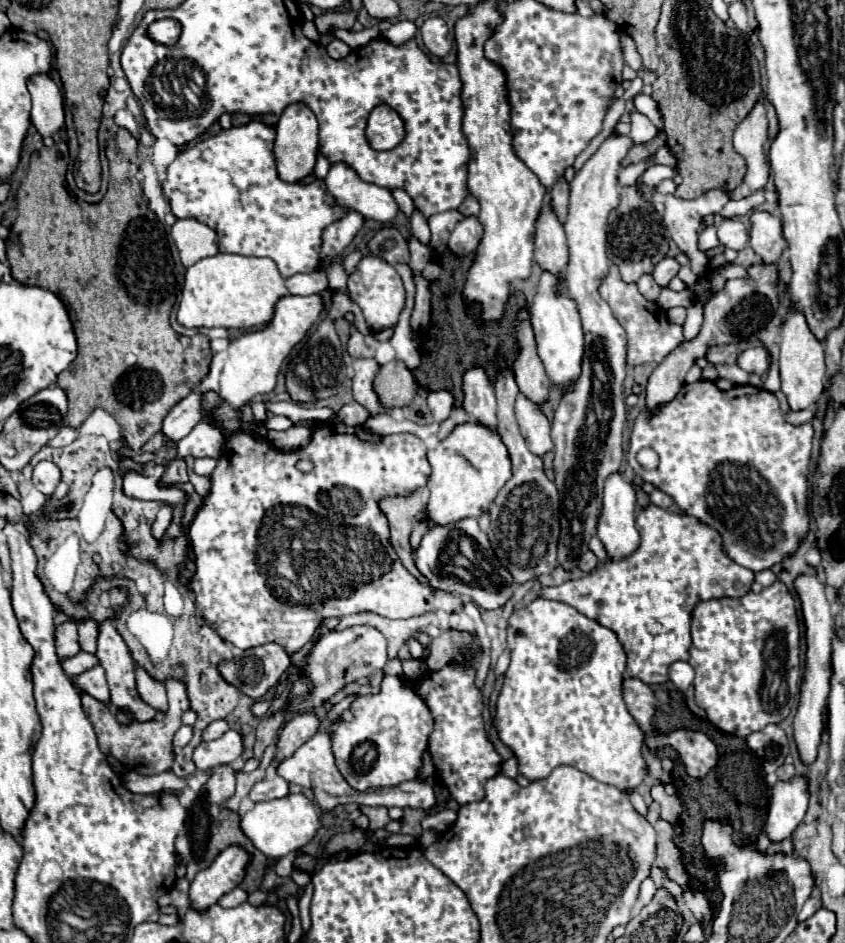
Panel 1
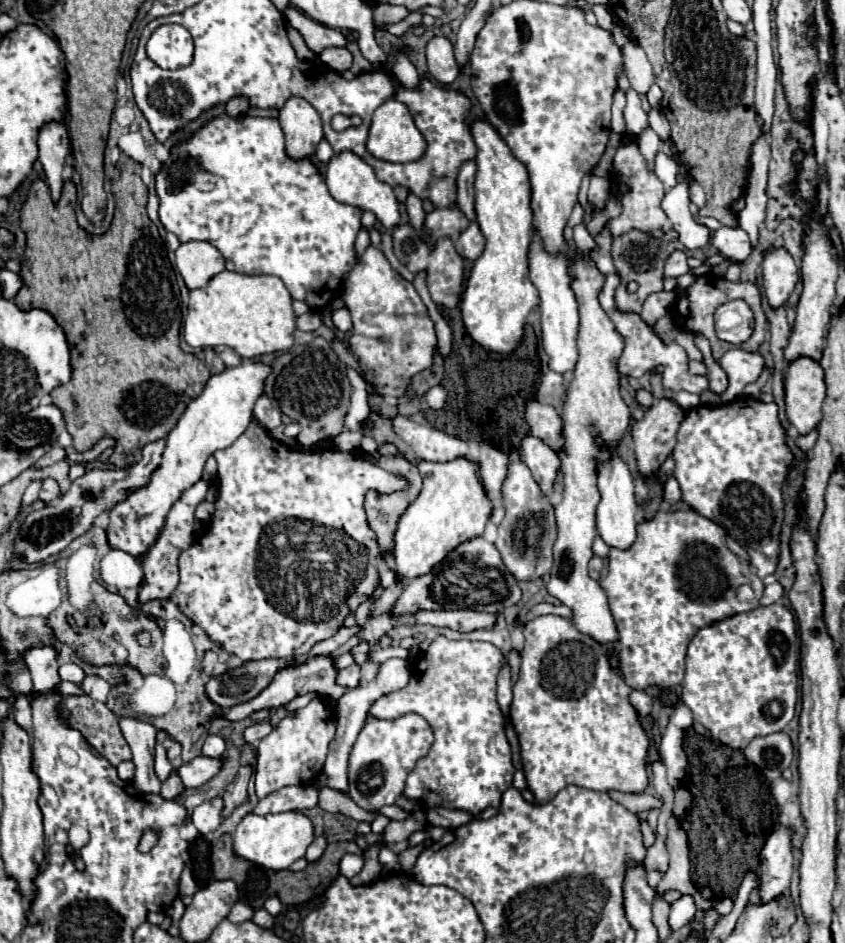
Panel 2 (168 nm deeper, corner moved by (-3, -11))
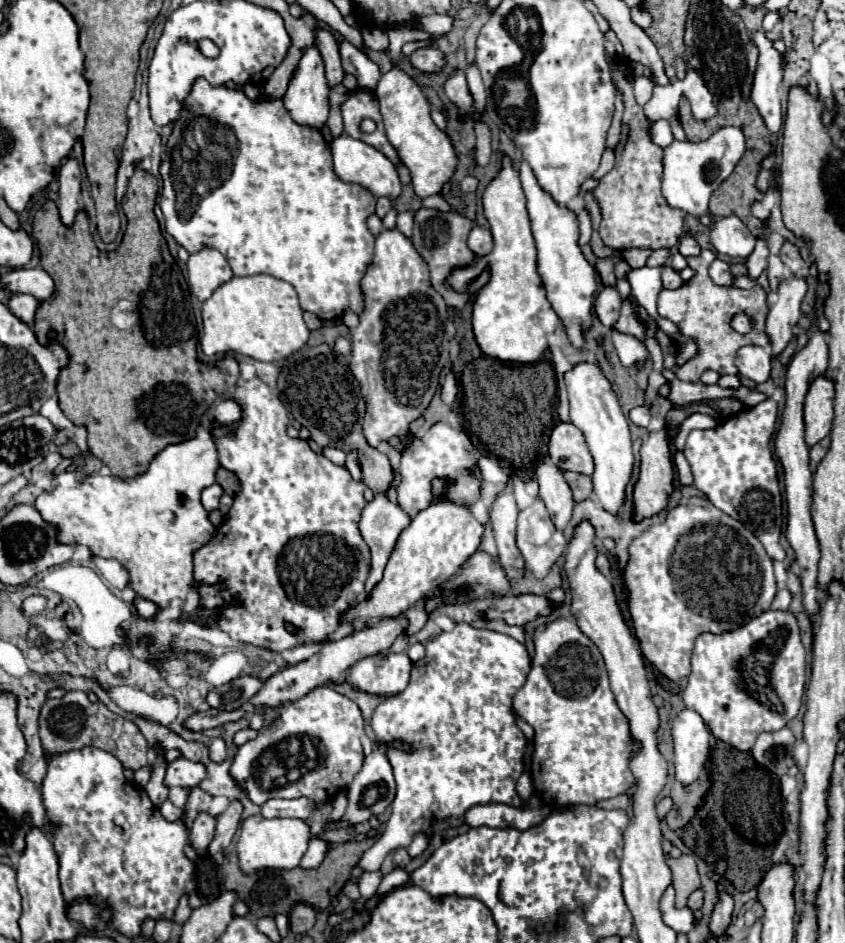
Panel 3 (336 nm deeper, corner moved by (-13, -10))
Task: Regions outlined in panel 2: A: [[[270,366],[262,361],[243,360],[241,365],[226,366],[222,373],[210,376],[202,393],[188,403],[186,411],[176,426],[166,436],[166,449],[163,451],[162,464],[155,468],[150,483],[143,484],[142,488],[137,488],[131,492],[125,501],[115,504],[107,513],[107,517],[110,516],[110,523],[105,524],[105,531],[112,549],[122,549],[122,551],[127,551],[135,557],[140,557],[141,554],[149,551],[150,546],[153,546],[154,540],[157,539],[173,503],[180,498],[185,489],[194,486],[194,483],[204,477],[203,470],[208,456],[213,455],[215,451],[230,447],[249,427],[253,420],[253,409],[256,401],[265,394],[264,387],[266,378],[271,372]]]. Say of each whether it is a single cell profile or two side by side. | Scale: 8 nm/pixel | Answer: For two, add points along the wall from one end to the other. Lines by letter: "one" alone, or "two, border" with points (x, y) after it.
A: one

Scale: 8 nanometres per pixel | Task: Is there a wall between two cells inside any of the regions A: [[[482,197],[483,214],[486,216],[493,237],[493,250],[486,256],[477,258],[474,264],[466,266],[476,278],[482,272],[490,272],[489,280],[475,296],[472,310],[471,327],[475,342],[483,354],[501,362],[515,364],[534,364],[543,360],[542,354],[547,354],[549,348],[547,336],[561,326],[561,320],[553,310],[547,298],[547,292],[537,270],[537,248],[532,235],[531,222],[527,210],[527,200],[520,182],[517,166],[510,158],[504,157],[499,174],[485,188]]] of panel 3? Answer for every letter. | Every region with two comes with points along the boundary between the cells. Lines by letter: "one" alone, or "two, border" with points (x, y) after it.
A: one

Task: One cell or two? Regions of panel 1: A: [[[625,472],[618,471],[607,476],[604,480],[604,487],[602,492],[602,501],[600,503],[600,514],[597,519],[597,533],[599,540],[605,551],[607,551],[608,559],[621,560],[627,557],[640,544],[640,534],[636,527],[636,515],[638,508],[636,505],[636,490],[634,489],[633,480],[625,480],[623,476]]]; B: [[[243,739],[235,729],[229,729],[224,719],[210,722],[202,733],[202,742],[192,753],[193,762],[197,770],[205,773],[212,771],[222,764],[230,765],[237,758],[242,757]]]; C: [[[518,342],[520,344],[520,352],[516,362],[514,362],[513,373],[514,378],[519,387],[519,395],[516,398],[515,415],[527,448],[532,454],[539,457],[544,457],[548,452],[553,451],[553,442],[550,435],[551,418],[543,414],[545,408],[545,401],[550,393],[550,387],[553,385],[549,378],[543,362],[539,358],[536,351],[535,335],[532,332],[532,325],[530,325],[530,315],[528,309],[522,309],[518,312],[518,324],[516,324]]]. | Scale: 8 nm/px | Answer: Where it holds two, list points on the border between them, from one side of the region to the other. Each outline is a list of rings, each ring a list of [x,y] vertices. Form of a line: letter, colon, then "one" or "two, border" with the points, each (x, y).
A: one
B: two, border (229, 729), (216, 739), (202, 741)
C: two, border (519, 393), (522, 393), (532, 402), (543, 408)

